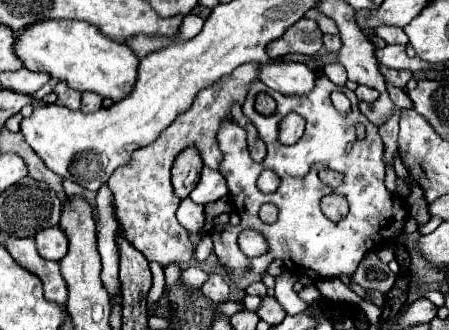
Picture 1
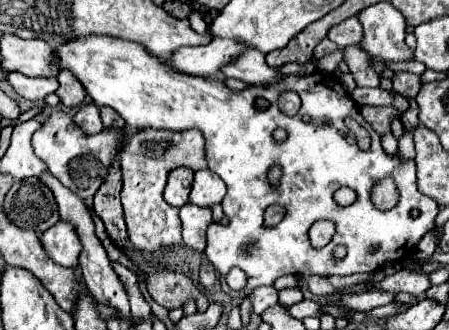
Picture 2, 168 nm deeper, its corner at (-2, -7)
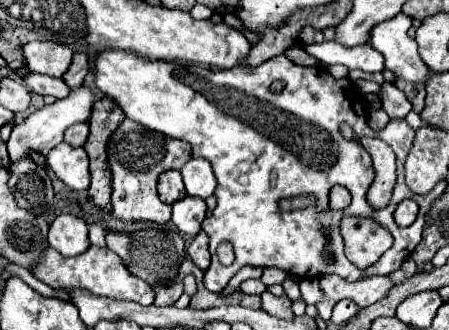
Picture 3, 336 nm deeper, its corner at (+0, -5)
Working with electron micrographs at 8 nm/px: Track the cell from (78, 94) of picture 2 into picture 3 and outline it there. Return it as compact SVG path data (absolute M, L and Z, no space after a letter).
M75 53L73 63L71 63L71 67L63 79L69 87L77 87L83 83L87 73L89 73L89 55L87 53Z

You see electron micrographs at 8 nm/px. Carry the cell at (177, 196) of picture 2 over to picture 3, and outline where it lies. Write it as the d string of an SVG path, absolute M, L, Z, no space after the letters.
M165 171L165 173L161 173L157 189L159 189L161 201L165 201L165 203L175 203L175 201L179 201L179 199L183 199L187 195L179 171Z

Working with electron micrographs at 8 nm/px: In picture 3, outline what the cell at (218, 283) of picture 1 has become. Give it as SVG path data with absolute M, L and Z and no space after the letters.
M201 231L195 239L193 239L193 243L189 245L189 249L187 249L187 255L195 261L195 265L199 267L199 269L207 269L209 267L209 259L211 259L211 255L209 255L209 249L207 249L207 233L205 231Z

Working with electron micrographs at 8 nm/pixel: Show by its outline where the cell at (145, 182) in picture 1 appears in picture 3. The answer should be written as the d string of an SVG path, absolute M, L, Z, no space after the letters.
M125 119L109 137L107 145L107 163L111 171L113 191L111 207L117 219L123 221L155 221L167 223L171 219L171 205L163 203L157 195L157 179L163 171L179 169L191 159L191 145L181 139L165 137L157 131Z

